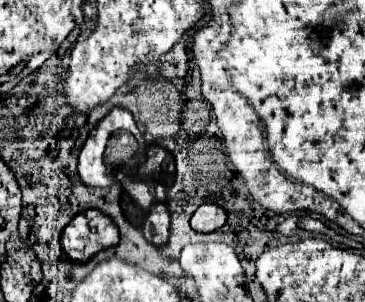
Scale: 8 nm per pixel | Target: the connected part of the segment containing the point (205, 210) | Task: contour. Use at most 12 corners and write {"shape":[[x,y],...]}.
{"shape":[[207,203],[193,213],[191,227],[211,233],[223,227],[227,213]]}

